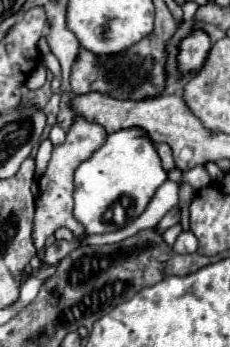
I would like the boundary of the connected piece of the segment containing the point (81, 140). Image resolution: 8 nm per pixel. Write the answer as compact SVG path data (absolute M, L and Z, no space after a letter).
M74 117L74 123L66 135L66 141L62 145L54 147L48 169L38 181L40 197L38 197L38 205L36 205L34 231L32 231L32 243L34 243L36 251L44 249L46 237L50 237L52 231L56 231L58 227L68 227L76 237L80 237L84 233L84 225L74 217L74 211L72 211L74 209L74 201L72 201L74 171L82 161L86 161L104 143L104 139L106 139L106 131L100 125L88 123L86 119L80 119L80 117Z

